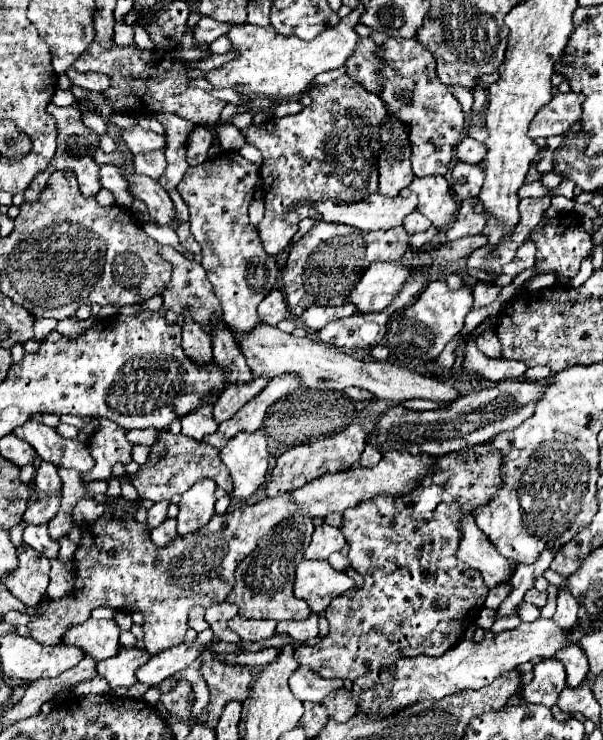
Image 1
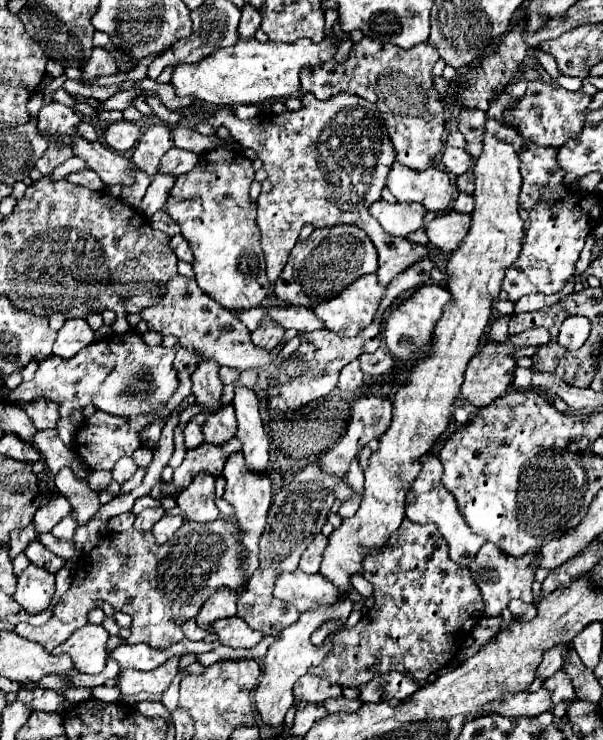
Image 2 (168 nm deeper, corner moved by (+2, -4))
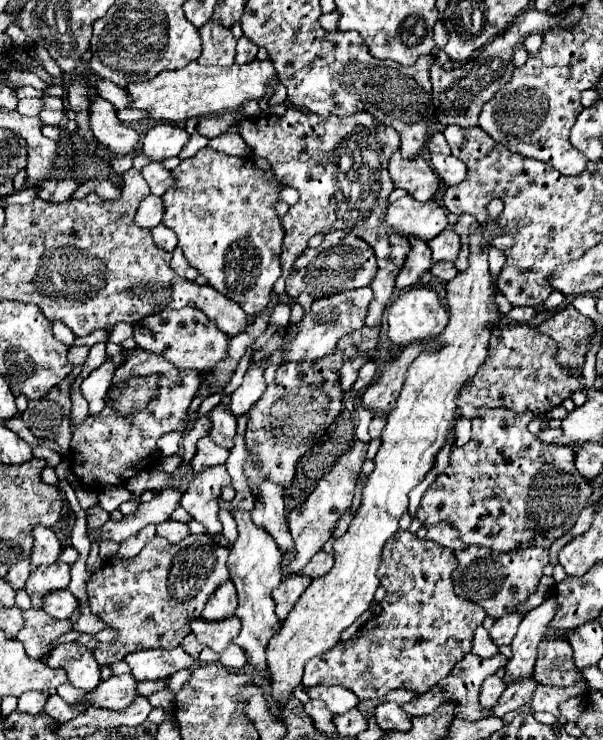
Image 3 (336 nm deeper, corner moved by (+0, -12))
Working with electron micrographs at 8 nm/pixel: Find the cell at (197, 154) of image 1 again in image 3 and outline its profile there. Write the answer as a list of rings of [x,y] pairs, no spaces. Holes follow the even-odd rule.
[[[153,162],[153,164],[143,166],[143,168],[141,168],[141,176],[143,176],[145,182],[149,184],[153,196],[161,196],[161,194],[171,186],[169,170],[165,170],[165,168],[161,166],[161,162]]]

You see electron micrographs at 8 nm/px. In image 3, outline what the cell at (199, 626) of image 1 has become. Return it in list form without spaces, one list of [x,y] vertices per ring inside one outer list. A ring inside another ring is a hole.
[[[189,634],[189,636],[181,642],[181,648],[183,648],[189,656],[193,656],[193,658],[197,660],[197,658],[199,658],[199,654],[201,654],[201,650],[203,650],[205,646],[203,646],[203,644],[199,644],[199,642],[195,640],[195,636],[193,636],[193,634]]]

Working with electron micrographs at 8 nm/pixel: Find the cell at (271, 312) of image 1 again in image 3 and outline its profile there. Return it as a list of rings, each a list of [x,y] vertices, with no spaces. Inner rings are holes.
[[[253,362],[245,374],[245,380],[243,384],[231,394],[231,404],[229,404],[229,410],[233,416],[241,416],[245,414],[259,398],[261,394],[265,392],[267,384],[263,380],[263,362]]]

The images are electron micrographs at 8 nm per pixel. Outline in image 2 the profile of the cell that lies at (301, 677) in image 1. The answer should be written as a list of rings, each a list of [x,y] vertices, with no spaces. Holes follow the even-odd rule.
[[[305,674],[297,680],[297,684],[293,688],[293,696],[299,702],[317,704],[317,702],[323,702],[329,696],[341,696],[341,686],[331,684],[329,680],[317,678],[313,674]]]

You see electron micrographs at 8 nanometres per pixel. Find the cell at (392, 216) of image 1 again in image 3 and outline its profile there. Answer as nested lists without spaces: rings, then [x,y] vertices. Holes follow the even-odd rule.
[[[403,196],[389,204],[385,222],[405,238],[415,234],[423,240],[439,236],[449,226],[447,214],[435,200],[417,202],[411,196]]]

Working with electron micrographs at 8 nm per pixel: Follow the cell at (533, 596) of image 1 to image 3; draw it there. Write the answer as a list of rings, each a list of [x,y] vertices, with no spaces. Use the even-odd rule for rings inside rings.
[[[505,614],[501,620],[495,620],[495,624],[491,626],[489,630],[489,638],[495,646],[503,646],[503,644],[511,644],[515,632],[517,632],[517,626],[519,626],[519,620],[523,616],[519,614]]]

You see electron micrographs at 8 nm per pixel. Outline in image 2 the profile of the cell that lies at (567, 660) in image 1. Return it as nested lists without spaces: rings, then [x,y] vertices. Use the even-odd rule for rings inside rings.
[[[557,670],[551,678],[545,680],[543,686],[553,692],[553,704],[559,704],[563,700],[575,700],[577,698],[575,696],[575,690],[573,690],[573,684],[571,684],[569,676],[563,670]]]

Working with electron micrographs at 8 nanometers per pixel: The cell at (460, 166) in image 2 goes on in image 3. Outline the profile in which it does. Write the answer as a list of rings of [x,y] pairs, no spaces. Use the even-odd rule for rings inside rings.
[[[431,154],[431,164],[445,188],[459,184],[463,176],[467,174],[467,168],[463,168],[461,160],[455,160],[455,156],[443,156],[443,154]]]

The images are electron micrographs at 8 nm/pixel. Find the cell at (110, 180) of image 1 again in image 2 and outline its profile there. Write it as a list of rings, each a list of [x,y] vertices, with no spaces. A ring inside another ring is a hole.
[[[93,170],[75,172],[75,174],[69,174],[69,176],[65,176],[65,178],[67,178],[69,182],[73,182],[73,184],[81,184],[81,186],[85,186],[85,188],[89,188],[89,190],[105,190],[105,188],[107,188]]]

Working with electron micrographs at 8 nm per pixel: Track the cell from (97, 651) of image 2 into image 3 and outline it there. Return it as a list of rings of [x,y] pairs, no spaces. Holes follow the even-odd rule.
[[[75,642],[61,644],[47,656],[47,664],[51,668],[63,668],[67,672],[69,684],[79,690],[95,690],[101,676],[99,664],[93,658],[93,652]]]

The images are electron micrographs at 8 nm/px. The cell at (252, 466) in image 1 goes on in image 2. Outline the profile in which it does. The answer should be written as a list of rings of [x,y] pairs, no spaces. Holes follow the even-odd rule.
[[[233,452],[223,468],[223,478],[227,480],[225,486],[225,494],[223,498],[235,508],[235,518],[237,518],[237,526],[241,528],[241,536],[239,542],[245,548],[245,560],[243,560],[243,572],[249,578],[257,566],[259,566],[259,536],[263,534],[265,528],[265,518],[267,518],[267,510],[271,506],[271,478],[267,474],[255,472],[247,466],[243,452]]]

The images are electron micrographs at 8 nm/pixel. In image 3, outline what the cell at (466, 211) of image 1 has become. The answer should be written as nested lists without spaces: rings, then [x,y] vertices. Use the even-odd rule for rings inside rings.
[[[447,228],[437,238],[429,240],[429,248],[433,262],[453,262],[459,254],[459,236],[453,228]]]

